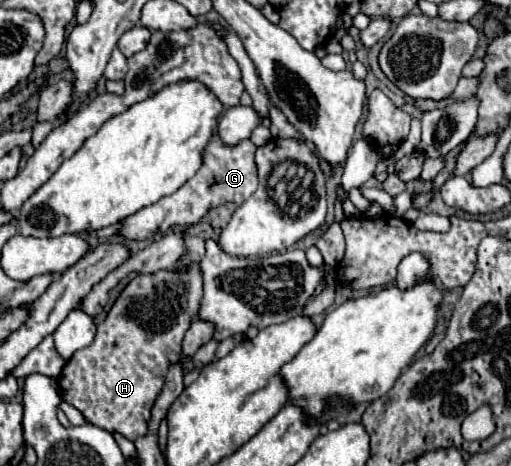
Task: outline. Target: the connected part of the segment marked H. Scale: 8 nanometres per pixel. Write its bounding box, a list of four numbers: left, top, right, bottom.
[60,266,202,440]

